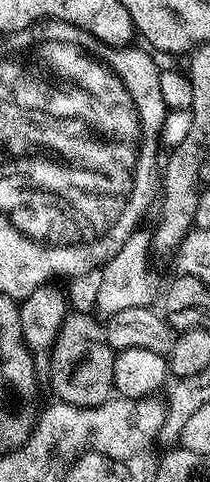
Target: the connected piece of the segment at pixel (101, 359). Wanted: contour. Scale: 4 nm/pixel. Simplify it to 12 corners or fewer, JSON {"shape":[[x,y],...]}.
{"shape":[[66,314],[49,354],[54,396],[97,407],[115,393],[104,322]]}

